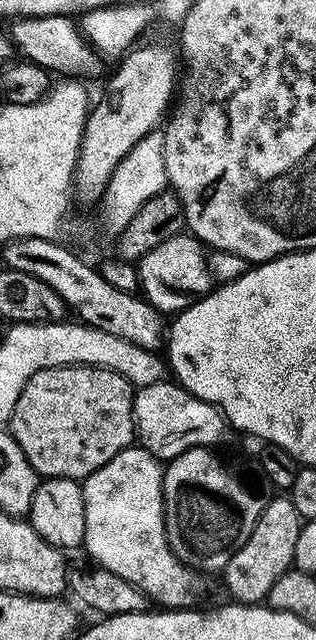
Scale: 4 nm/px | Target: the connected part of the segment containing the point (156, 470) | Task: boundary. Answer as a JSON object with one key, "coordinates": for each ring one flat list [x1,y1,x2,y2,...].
{"coordinates":[[131,446,81,481,84,494,82,542,84,552,94,559,97,567,136,585,153,603,154,600,158,603,155,605,184,610,198,600,199,577,174,559,166,541,163,471,163,465,145,448]]}

